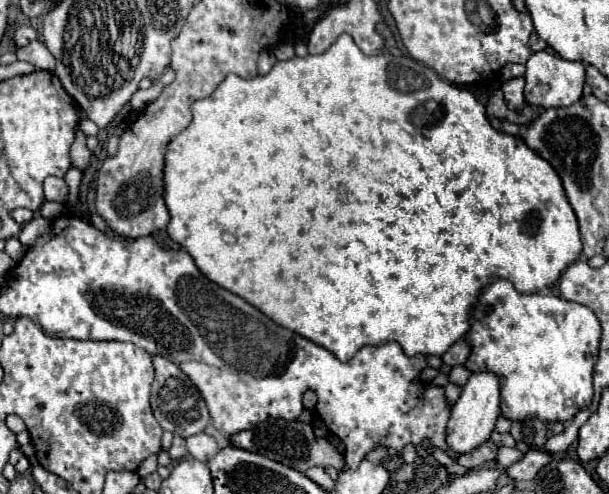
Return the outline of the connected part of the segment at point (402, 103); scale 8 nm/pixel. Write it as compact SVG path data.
M341 35L329 51L277 61L267 75L251 79L227 75L209 97L195 101L191 111L193 121L169 143L165 153L163 199L171 215L167 225L169 237L189 251L207 279L241 295L277 325L297 331L341 361L349 361L363 345L379 347L391 341L397 341L405 355L421 353L441 357L469 331L469 311L483 287L495 279L509 279L519 293L537 293L553 285L581 253L577 217L569 207L561 179L553 167L529 149L523 139L495 131L487 121L485 105L479 103L473 93L447 83L433 73L433 69L411 57L369 57L359 51L349 35Z

